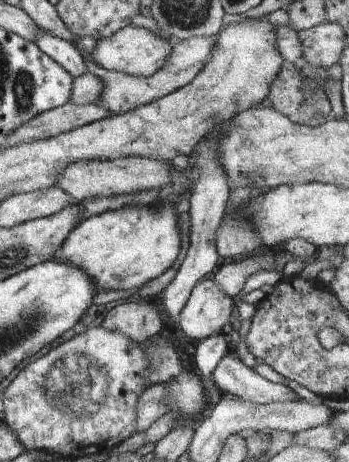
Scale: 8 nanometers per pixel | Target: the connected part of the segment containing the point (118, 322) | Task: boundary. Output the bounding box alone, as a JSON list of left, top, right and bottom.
[100,300,161,344]

